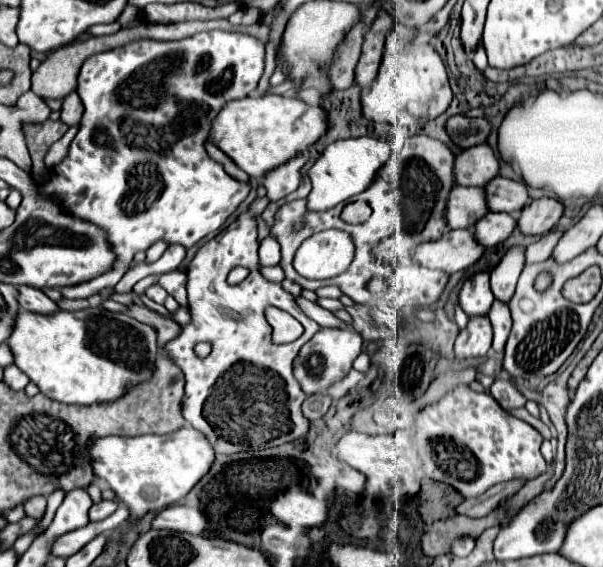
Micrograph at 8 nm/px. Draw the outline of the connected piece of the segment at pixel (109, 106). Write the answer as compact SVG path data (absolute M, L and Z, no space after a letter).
M224 30L200 32L174 42L136 40L84 60L76 88L84 104L78 134L70 144L68 156L50 168L48 180L38 186L38 194L56 200L66 214L104 228L116 260L108 272L84 284L62 288L62 298L88 298L102 288L114 288L130 268L136 252L146 252L158 240L192 248L236 212L252 188L246 182L230 178L206 154L204 142L220 108L230 100L246 98L254 92L262 72L264 44L250 34Z

